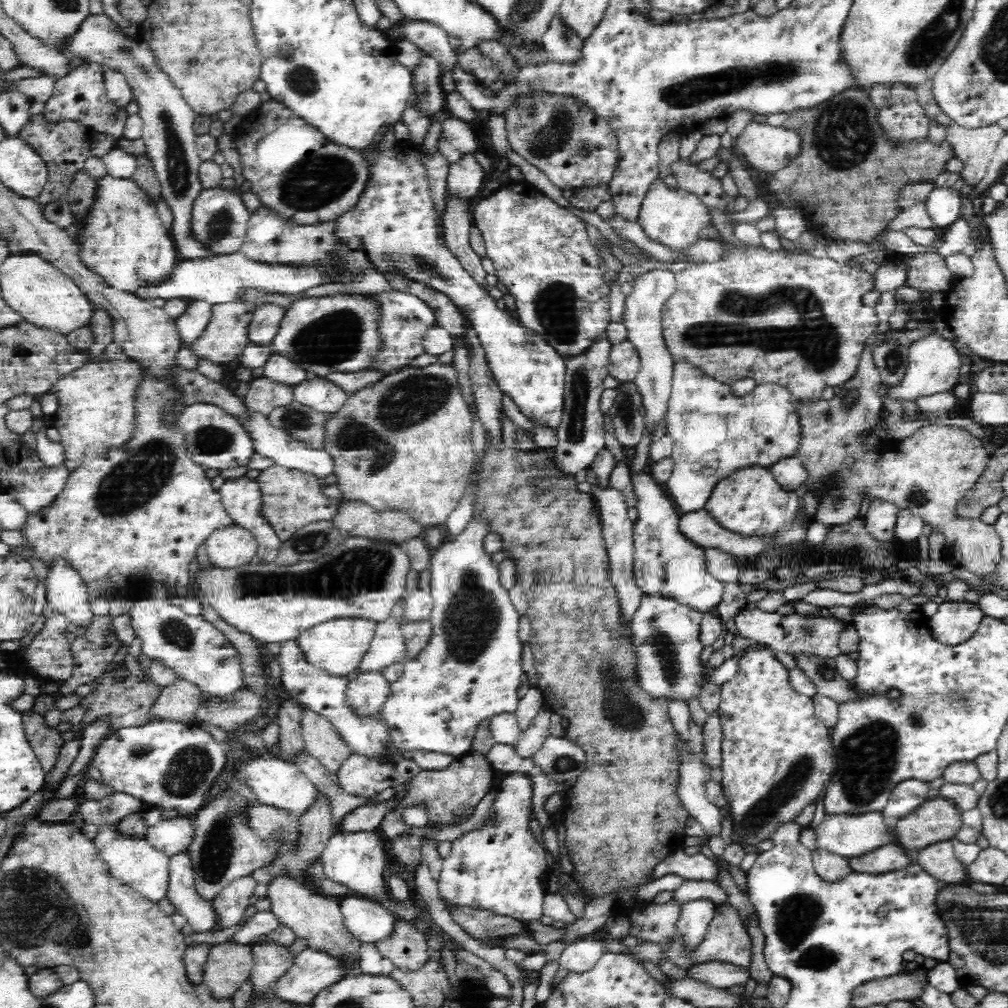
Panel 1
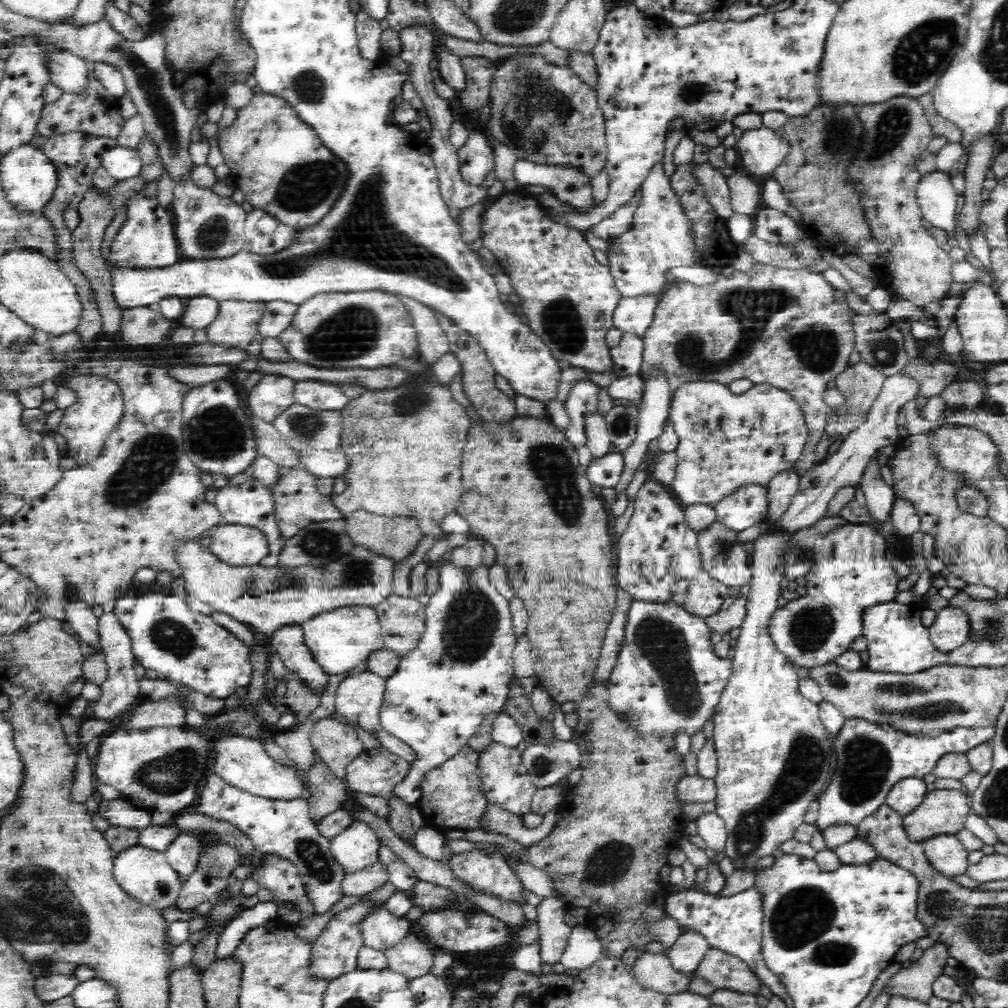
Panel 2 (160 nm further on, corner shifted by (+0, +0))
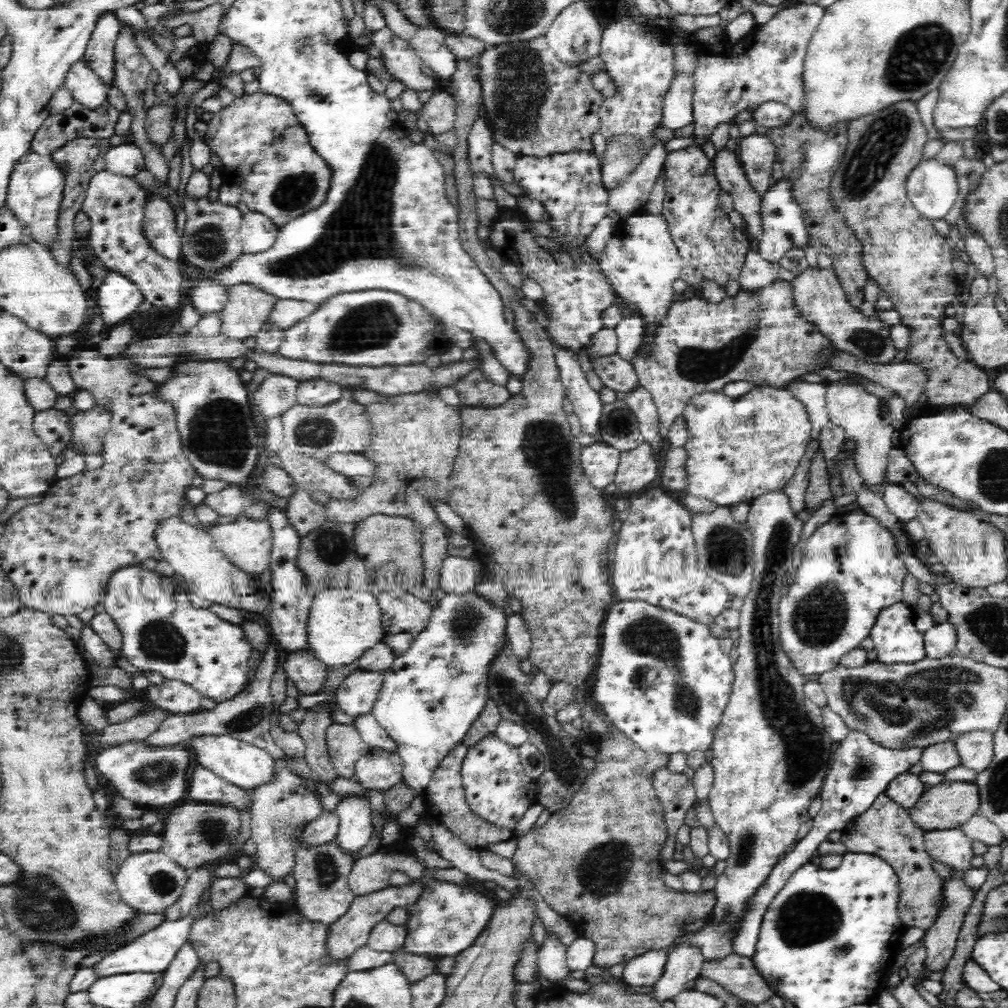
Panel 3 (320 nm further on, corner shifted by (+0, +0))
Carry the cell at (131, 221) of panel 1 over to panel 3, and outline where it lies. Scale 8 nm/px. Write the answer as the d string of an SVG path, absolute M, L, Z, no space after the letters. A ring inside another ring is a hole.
M152 197L146 202L146 216L142 221L143 234L159 256L170 261L181 259L181 236L176 231L176 213L170 202Z

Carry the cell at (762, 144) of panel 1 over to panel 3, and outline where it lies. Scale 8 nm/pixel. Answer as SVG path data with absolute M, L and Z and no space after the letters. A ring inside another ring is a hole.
M753 133L743 137L737 153L750 186L763 197L775 182L772 177L772 166L777 156L774 143L770 142L766 134Z

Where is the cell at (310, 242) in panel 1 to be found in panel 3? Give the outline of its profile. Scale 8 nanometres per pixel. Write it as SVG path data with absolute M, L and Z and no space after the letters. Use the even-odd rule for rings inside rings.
M248 212L241 222L241 237L244 254L260 254L275 241L279 227L270 218L258 212Z

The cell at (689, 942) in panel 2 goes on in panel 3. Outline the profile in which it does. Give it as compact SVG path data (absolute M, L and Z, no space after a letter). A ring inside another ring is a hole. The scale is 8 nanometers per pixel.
M688 943L679 944L674 950L670 948L668 951L663 974L651 985L650 993L656 997L660 1006L686 991L686 984L701 976L705 962L701 950Z

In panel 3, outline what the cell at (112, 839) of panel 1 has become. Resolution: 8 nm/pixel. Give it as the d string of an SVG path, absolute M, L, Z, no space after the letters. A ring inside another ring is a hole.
M162 849L156 852L131 854L119 866L115 886L121 900L141 914L162 914L173 906L186 888L189 870L176 864Z

